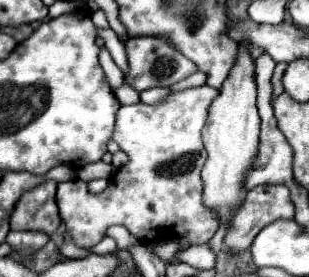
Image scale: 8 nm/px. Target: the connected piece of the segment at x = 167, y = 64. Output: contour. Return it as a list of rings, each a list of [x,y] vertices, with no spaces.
[[[135,37],[127,41],[127,57],[129,57],[129,75],[125,77],[127,83],[131,83],[137,91],[149,89],[149,87],[171,87],[173,83],[193,75],[197,65],[189,61],[181,51],[171,47],[159,37]]]

